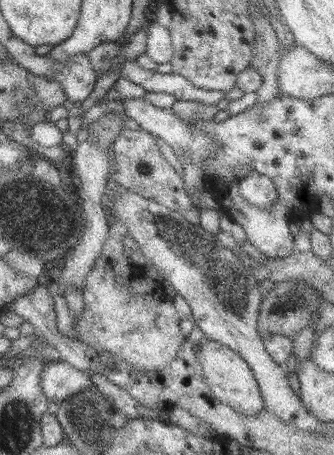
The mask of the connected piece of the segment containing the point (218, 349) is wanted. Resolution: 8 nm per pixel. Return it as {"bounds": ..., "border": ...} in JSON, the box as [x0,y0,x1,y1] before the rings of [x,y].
{"bounds":[194,337,264,416],"border":[[[204,337],[204,340],[194,345],[194,348],[196,358],[202,367],[202,374],[215,398],[243,416],[253,416],[264,409],[264,401],[256,377],[241,355],[208,337]]]}

